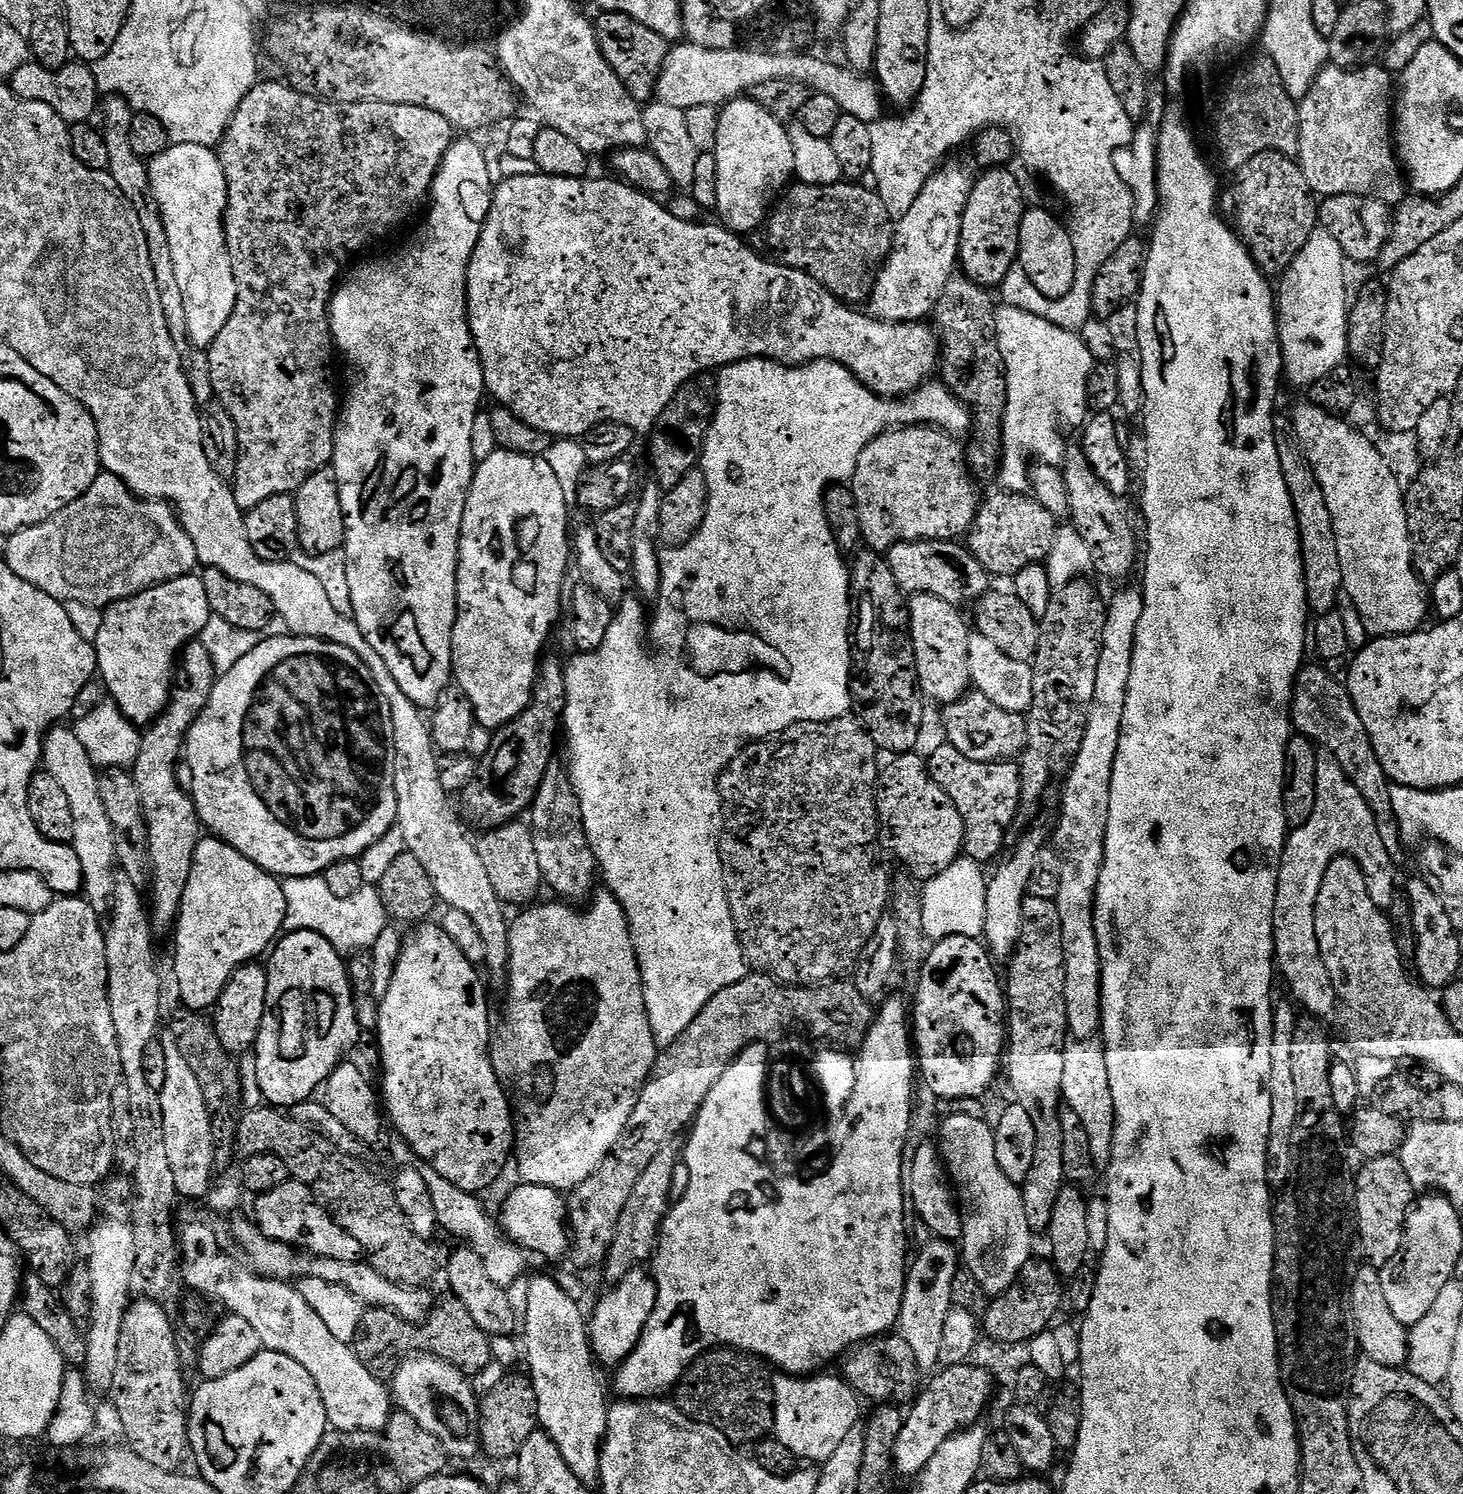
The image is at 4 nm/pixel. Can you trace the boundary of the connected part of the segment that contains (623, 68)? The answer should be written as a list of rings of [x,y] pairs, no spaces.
[[[600,12],[594,20],[598,46],[614,74],[622,78],[622,86],[630,90],[636,100],[648,102],[656,95],[656,78],[660,67],[670,51],[669,41],[662,39],[650,26],[642,26],[642,22],[634,22],[621,12]]]

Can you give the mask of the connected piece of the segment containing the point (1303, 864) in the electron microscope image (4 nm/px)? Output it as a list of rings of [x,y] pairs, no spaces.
[[[1320,750],[1316,753],[1314,814],[1310,814],[1300,828],[1291,829],[1284,841],[1284,853],[1278,870],[1278,894],[1274,902],[1274,964],[1292,991],[1291,999],[1301,1009],[1304,1007],[1308,1011],[1305,1013],[1312,1018],[1331,1017],[1336,1002],[1334,986],[1330,982],[1330,974],[1326,974],[1314,930],[1318,890],[1322,886],[1326,866],[1330,866],[1335,856],[1350,856],[1355,860],[1366,878],[1370,898],[1374,898],[1380,909],[1388,910],[1392,895],[1396,892],[1397,861],[1386,854],[1374,816],[1370,814],[1362,794],[1358,794],[1350,778],[1346,778],[1346,770],[1342,770],[1330,753]]]

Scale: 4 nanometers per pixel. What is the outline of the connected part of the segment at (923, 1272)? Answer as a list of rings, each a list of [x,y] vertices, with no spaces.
[[[935,1238],[929,1241],[917,1256],[915,1253],[914,1259],[908,1265],[898,1321],[898,1335],[906,1338],[910,1350],[914,1350],[914,1358],[921,1370],[932,1367],[935,1369],[939,1365],[942,1330],[945,1329],[946,1316],[954,1307],[951,1291],[962,1264],[962,1256],[955,1243]]]

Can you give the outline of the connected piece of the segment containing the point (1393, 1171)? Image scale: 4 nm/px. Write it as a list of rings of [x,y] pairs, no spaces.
[[[1383,1156],[1361,1163],[1360,1173],[1354,1176],[1354,1204],[1356,1200],[1356,1216],[1354,1212],[1354,1228],[1358,1233],[1358,1248],[1364,1251],[1364,1256],[1373,1268],[1384,1268],[1398,1254],[1404,1241],[1404,1223],[1408,1220],[1408,1213],[1414,1207],[1414,1189],[1410,1178],[1406,1178],[1406,1170],[1396,1156]]]

